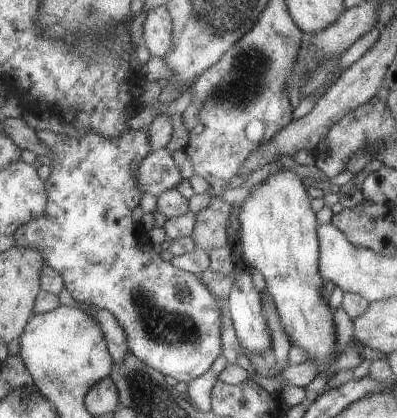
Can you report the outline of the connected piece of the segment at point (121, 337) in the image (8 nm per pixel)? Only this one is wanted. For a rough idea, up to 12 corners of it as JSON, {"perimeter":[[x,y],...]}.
{"perimeter":[[76,302],[74,309],[92,317],[113,363],[128,353],[124,329],[108,310]]}

